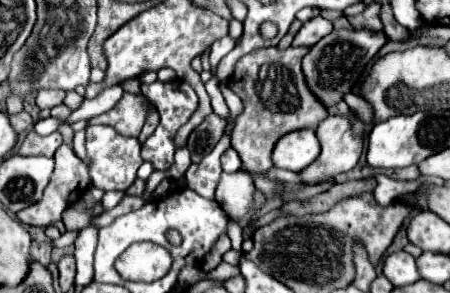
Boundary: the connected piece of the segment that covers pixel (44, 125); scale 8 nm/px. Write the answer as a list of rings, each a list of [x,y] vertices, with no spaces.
[[[44,118],[44,120],[38,120],[38,124],[34,126],[34,130],[38,134],[50,134],[54,130],[58,130],[62,124],[66,124],[66,120],[60,120],[60,118]]]

